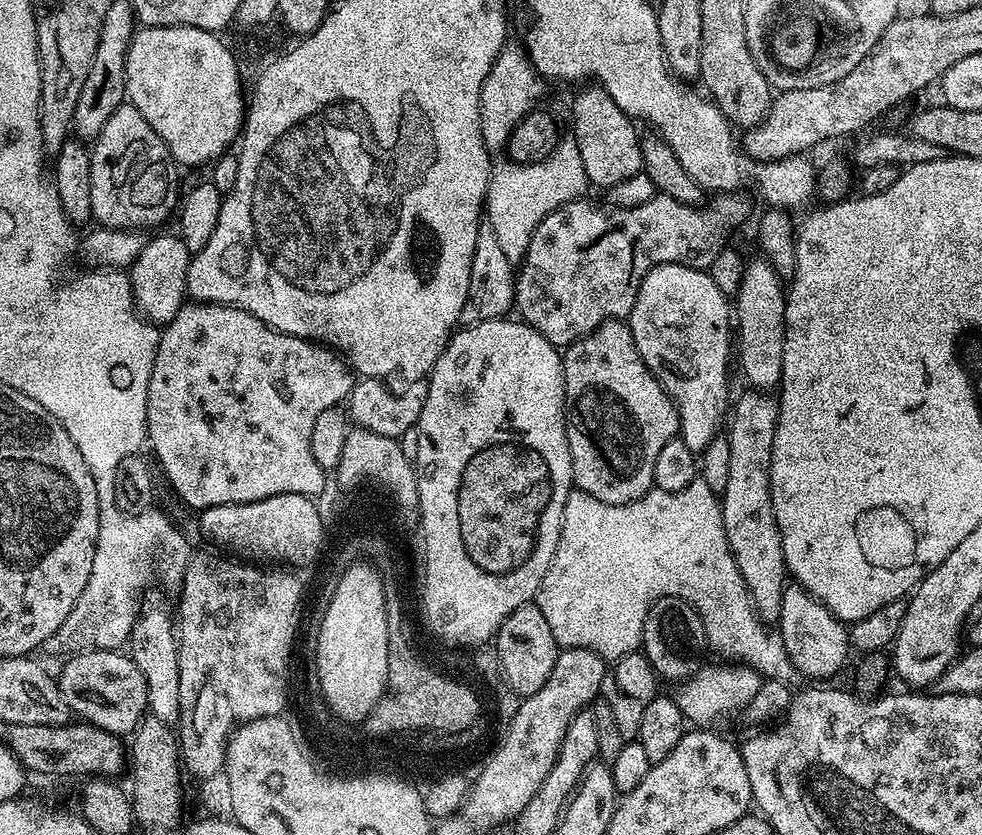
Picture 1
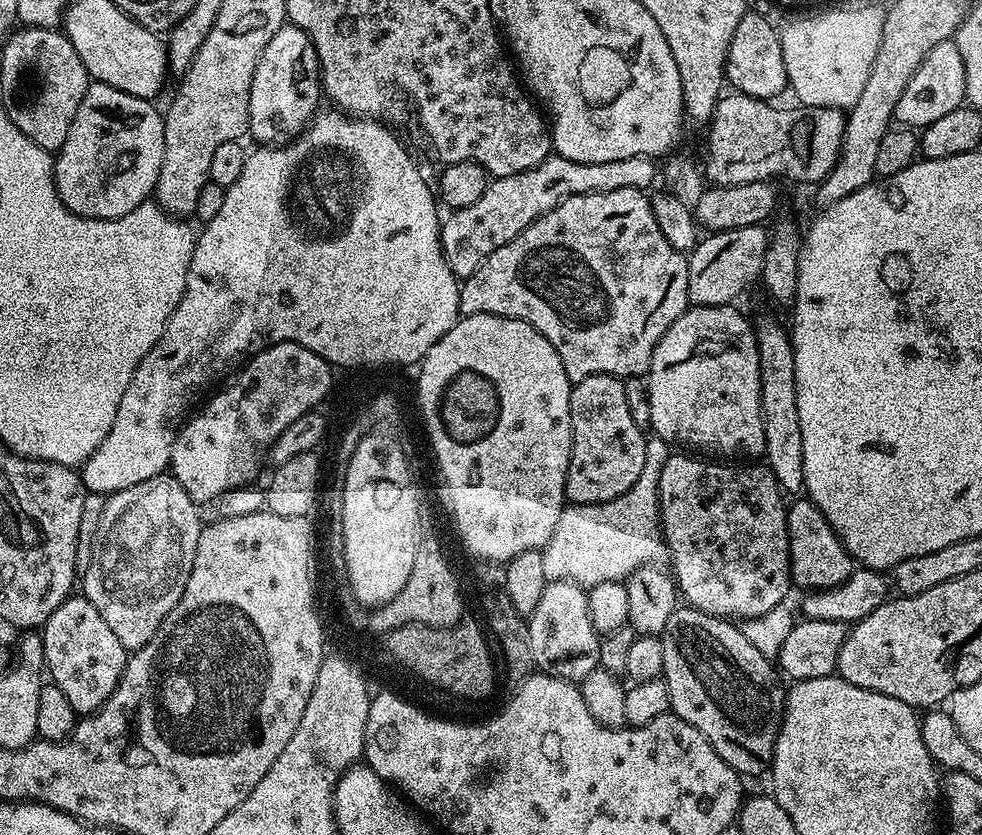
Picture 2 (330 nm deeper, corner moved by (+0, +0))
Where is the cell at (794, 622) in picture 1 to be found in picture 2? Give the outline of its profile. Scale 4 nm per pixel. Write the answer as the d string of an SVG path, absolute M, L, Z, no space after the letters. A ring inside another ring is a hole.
M810 499L793 500L796 501L787 505L793 585L797 589L800 587L804 588L803 590L819 590L846 582L846 578L850 578L854 570L854 561L836 531L830 526L830 522L826 522L826 514L822 514L822 510L818 510L818 506Z

